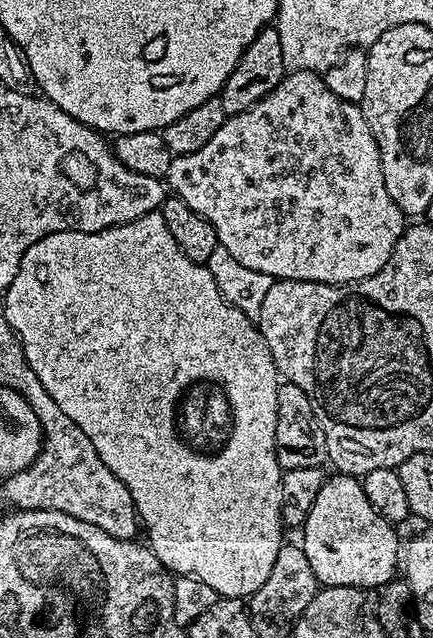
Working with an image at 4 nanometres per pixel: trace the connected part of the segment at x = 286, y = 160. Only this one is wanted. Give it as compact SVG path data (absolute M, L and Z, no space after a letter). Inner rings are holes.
M309 69L286 72L285 78L266 97L259 99L259 103L247 107L247 111L242 113L226 116L223 127L219 127L219 131L215 131L215 135L207 139L206 145L199 147L199 151L174 157L169 168L167 185L179 199L183 199L183 203L187 203L187 207L191 207L191 211L199 211L199 215L203 215L203 219L207 219L211 227L215 227L220 248L231 251L231 255L235 255L235 259L239 259L243 267L251 267L251 271L263 271L263 275L274 279L318 281L328 285L349 285L352 281L362 281L378 273L383 263L391 259L395 243L399 243L407 228L405 214L391 199L391 195L387 195L379 147L375 143L375 135L371 135L371 127L367 127L367 119L360 104L339 99L339 95L335 95L335 91L327 87L324 76L312 73Z

